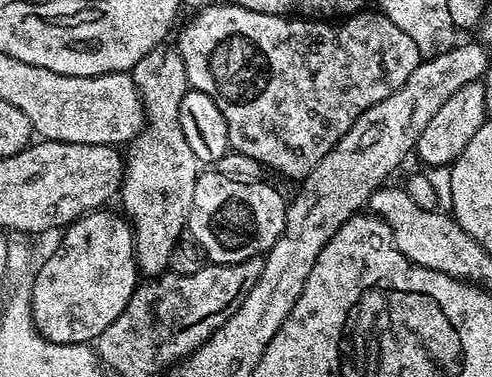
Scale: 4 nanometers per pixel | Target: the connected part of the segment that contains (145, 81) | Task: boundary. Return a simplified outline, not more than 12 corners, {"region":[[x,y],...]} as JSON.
{"region":[[170,43],[134,64],[142,130],[120,202],[139,274],[169,270],[200,162],[180,131],[188,86]]}

